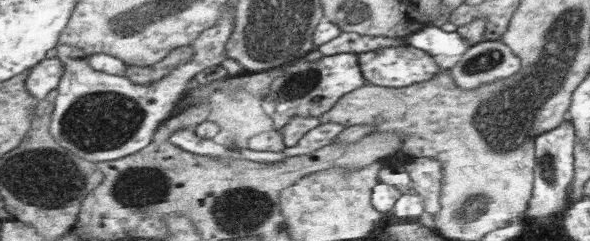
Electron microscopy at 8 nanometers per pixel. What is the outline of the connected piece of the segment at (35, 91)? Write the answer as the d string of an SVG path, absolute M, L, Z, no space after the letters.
M47 58L43 64L37 64L33 70L29 70L27 78L27 90L37 98L45 100L49 92L57 90L61 86L61 80L65 76L65 64L61 58Z

